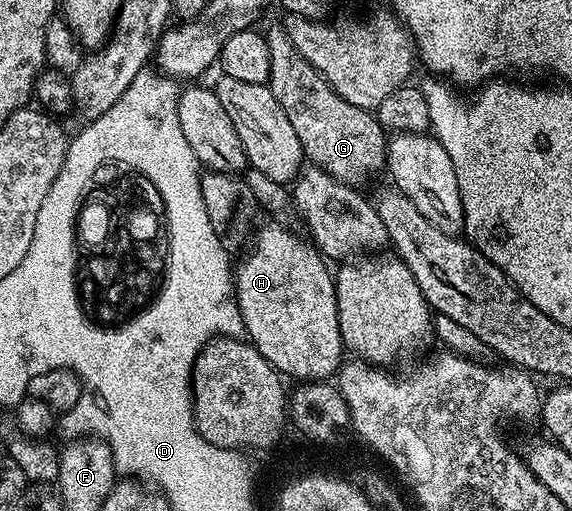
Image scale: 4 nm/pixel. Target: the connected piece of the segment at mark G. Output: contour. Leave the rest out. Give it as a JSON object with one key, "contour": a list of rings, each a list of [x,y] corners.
{"contour":[[[276,23],[266,29],[264,42],[270,51],[267,86],[274,99],[278,99],[278,107],[286,111],[286,119],[290,119],[294,135],[302,143],[305,158],[334,175],[334,179],[357,187],[363,186],[363,181],[375,169],[383,170],[388,160],[389,138],[375,116],[367,109],[354,107],[354,103],[346,103],[327,79],[298,55],[283,24]]]}

